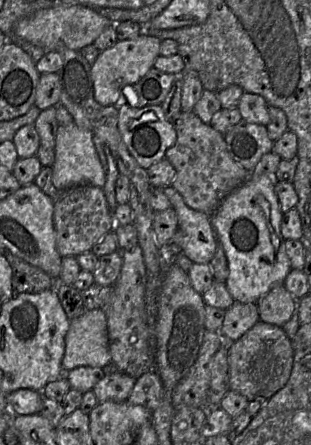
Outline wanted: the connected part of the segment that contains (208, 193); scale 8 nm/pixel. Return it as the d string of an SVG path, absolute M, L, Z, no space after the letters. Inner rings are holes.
M181 111L172 120L176 141L165 152L175 169L172 187L182 196L186 205L210 218L223 200L249 178L249 172L230 155L224 134L212 124L203 122L194 111Z

